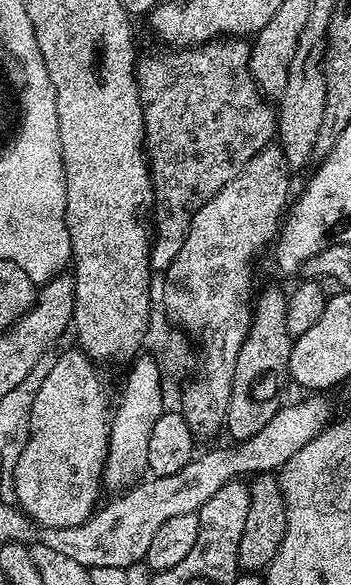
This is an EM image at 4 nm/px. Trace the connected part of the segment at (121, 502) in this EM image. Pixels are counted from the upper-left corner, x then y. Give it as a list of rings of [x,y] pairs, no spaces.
[[[308,395],[305,401],[296,401],[293,405],[286,405],[286,403],[281,404],[277,413],[274,415],[272,419],[268,423],[266,423],[266,427],[262,428],[262,431],[258,431],[253,438],[250,438],[248,441],[241,441],[235,447],[236,449],[212,449],[209,453],[204,453],[201,455],[193,456],[192,460],[188,462],[186,467],[182,467],[181,471],[178,471],[174,475],[168,476],[158,476],[158,477],[148,477],[145,478],[142,482],[134,485],[131,489],[127,490],[124,494],[121,494],[120,497],[112,502],[110,502],[106,507],[101,506],[96,513],[92,514],[87,520],[85,520],[80,525],[75,525],[72,528],[54,528],[50,527],[49,525],[46,526],[37,526],[37,538],[34,541],[37,545],[42,545],[44,547],[53,548],[54,551],[61,552],[62,555],[69,556],[70,559],[73,559],[76,563],[82,563],[82,565],[87,568],[91,569],[92,567],[118,567],[119,569],[130,569],[133,568],[132,565],[136,564],[138,561],[143,562],[147,556],[148,551],[150,549],[150,544],[154,541],[154,535],[158,533],[158,529],[162,527],[162,524],[166,522],[168,519],[172,519],[175,515],[180,514],[190,514],[190,513],[197,513],[199,510],[204,506],[206,503],[206,499],[210,499],[210,495],[214,495],[214,491],[218,491],[225,483],[230,480],[233,480],[237,475],[244,475],[240,473],[252,473],[251,475],[259,475],[262,473],[271,473],[275,474],[277,471],[283,469],[284,464],[290,459],[294,459],[294,454],[298,451],[302,451],[302,447],[306,447],[306,443],[310,443],[310,439],[314,439],[319,435],[319,433],[324,432],[325,429],[328,428],[330,422],[333,420],[332,417],[332,409],[330,406],[327,405],[326,402],[323,401],[323,396],[320,395]]]

